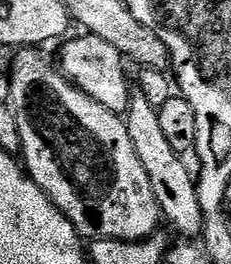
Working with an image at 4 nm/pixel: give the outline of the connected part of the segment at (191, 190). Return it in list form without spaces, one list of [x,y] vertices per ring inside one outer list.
[[[134,92],[130,95],[130,106],[125,112],[124,121],[128,128],[128,136],[132,136],[132,148],[136,148],[136,156],[140,156],[140,164],[144,164],[144,172],[148,172],[148,180],[152,180],[152,192],[156,192],[158,207],[162,210],[163,219],[168,223],[171,222],[180,233],[183,239],[194,240],[202,232],[202,213],[200,212],[200,200],[198,199],[198,184],[192,170],[186,167],[187,159],[181,154],[177,154],[168,144],[164,137],[164,131],[160,128],[160,116],[158,107],[148,104],[140,92]]]

